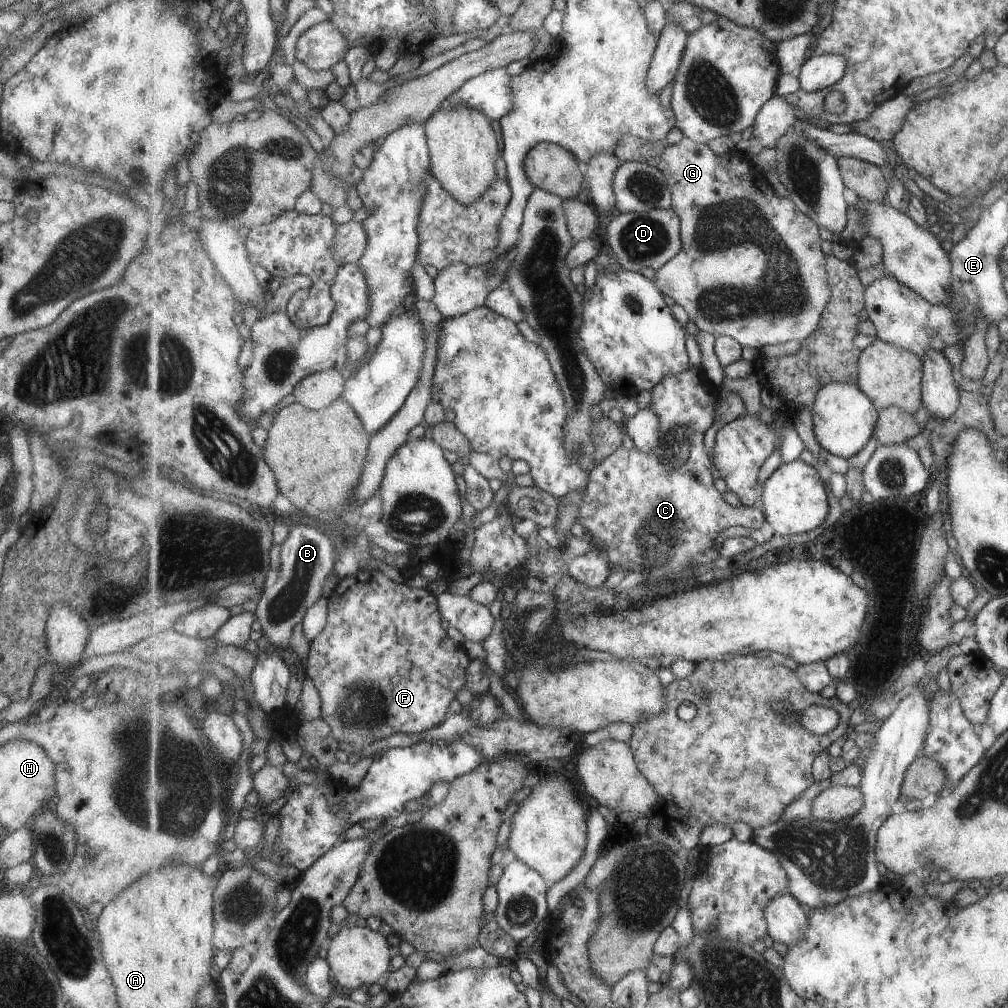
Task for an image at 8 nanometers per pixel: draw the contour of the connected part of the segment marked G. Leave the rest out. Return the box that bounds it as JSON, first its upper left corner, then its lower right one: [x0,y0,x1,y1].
[655,137,832,350]

